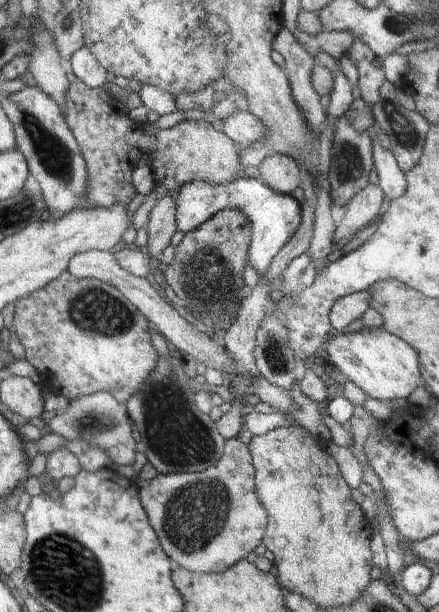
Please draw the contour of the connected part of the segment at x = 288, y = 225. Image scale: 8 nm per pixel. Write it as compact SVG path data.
M254 173L238 176L233 182L209 184L194 180L184 184L175 195L176 223L182 233L194 231L209 217L224 208L237 208L243 211L251 221L251 244L249 247L249 264L264 277L274 256L297 231L301 222L301 205L291 195L277 192L268 187Z

